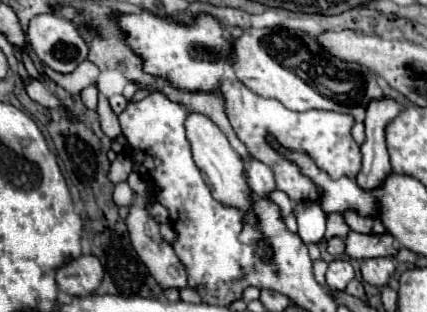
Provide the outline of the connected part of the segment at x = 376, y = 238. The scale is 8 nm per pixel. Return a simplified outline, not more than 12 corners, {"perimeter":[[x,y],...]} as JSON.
{"perimeter":[[389,231],[355,233],[345,239],[353,259],[397,255]]}

